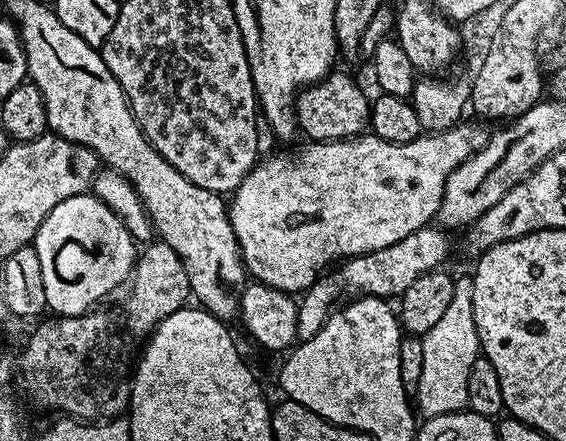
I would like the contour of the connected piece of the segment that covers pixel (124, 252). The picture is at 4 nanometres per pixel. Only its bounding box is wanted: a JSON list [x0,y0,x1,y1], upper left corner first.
[32,194,136,316]

